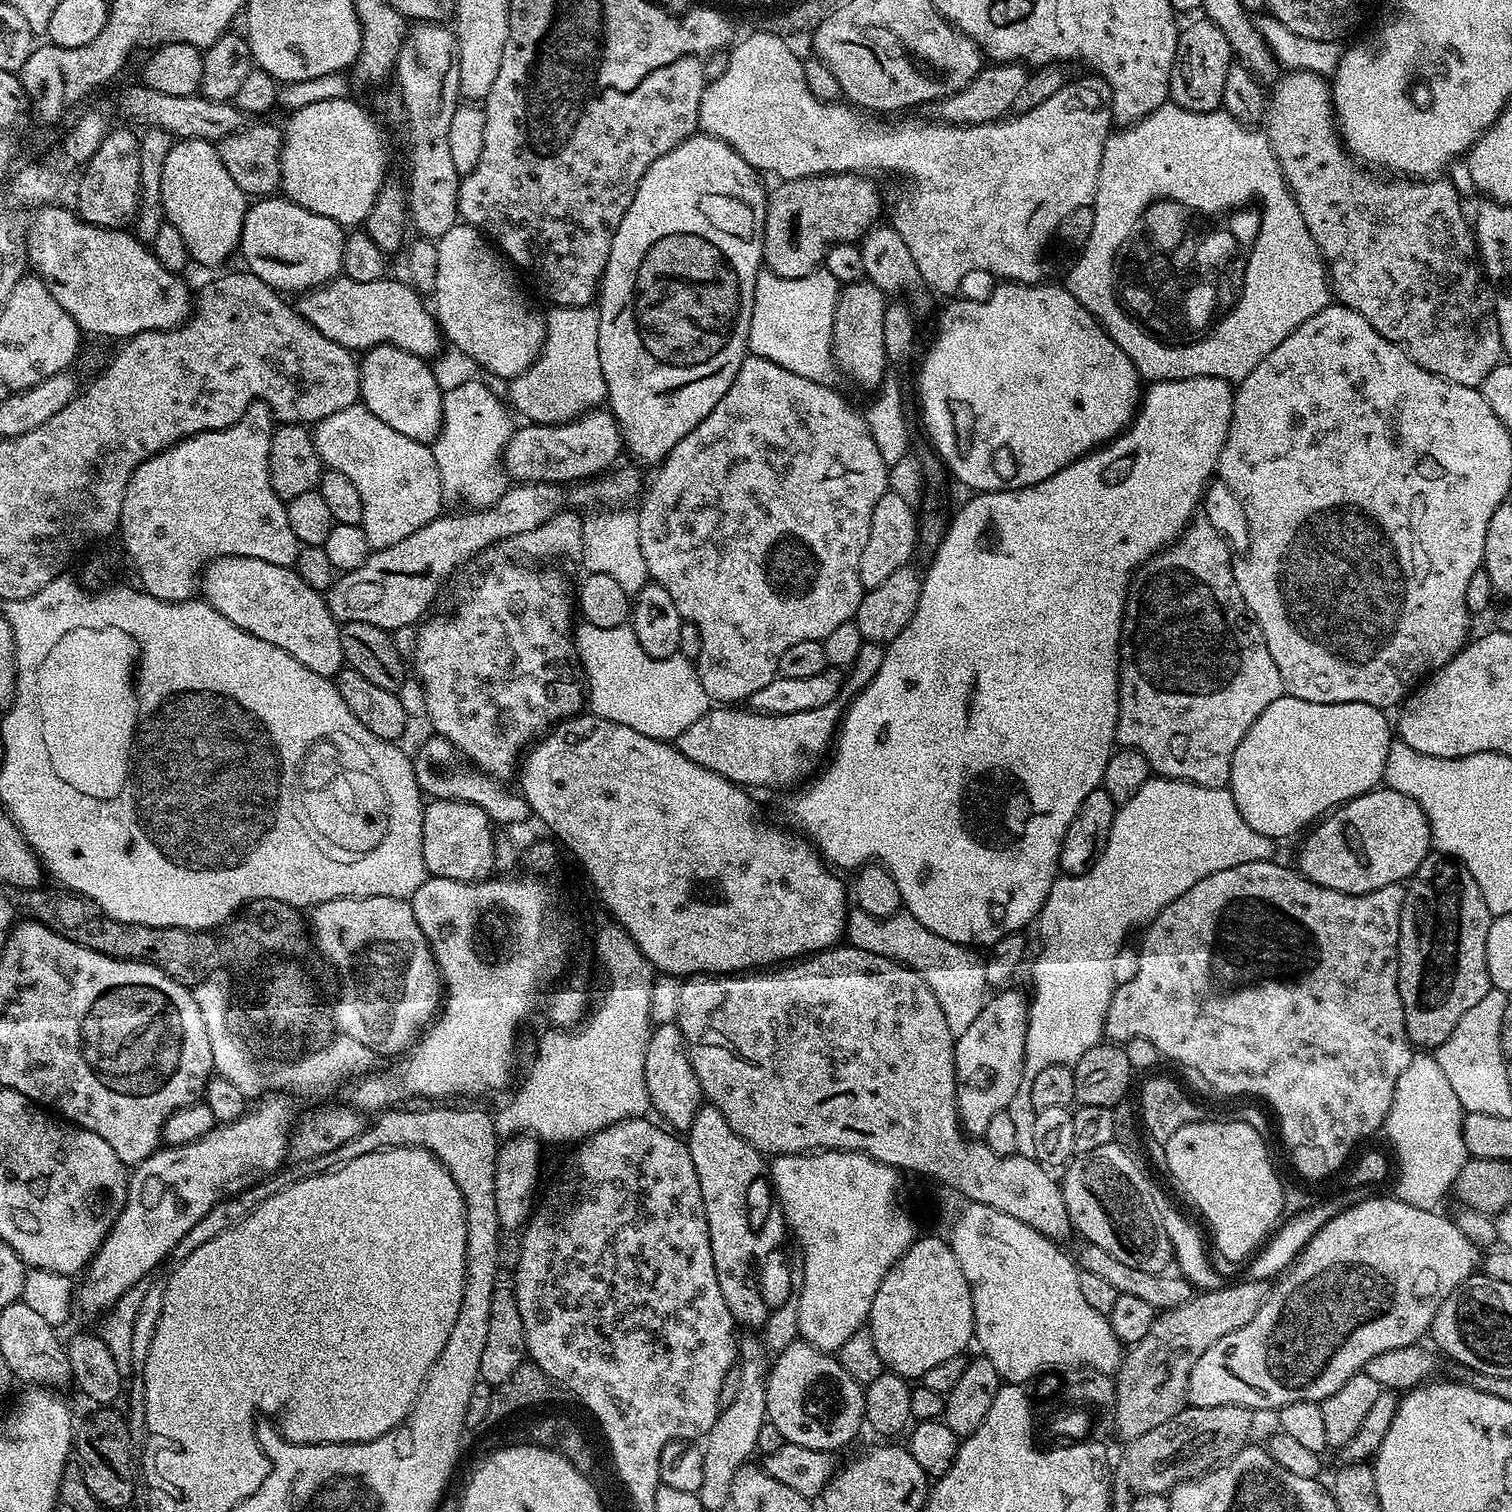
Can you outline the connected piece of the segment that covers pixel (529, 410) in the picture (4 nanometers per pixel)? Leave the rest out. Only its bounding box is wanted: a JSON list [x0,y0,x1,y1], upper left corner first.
[507,307,608,424]

